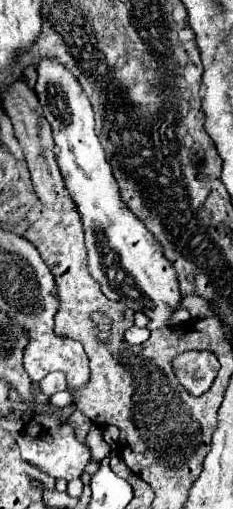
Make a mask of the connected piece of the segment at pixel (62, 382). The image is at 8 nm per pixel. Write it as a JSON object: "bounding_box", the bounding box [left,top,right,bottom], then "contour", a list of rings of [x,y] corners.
{"bounding_box":[39,372,68,396],"contour":[[[51,372],[39,382],[41,390],[47,394],[47,396],[53,396],[53,394],[61,391],[68,390],[68,384],[65,378],[65,374],[61,372]]]}

